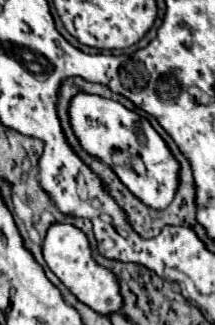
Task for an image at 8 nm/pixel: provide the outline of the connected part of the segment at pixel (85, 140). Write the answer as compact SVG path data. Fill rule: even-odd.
M79 91L71 103L69 103L69 121L75 137L79 139L79 145L93 157L101 159L105 165L109 165L119 181L147 207L151 209L165 209L177 191L179 185L179 163L171 155L165 141L159 137L159 133L151 127L151 123L145 117L139 117L135 111L129 111L121 103L113 99L105 99L99 95L83 93ZM113 151L129 151L131 155L137 155L145 163L145 175L137 175L131 171L129 165L115 165Z

